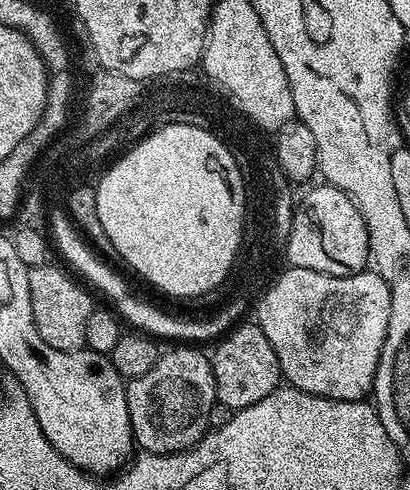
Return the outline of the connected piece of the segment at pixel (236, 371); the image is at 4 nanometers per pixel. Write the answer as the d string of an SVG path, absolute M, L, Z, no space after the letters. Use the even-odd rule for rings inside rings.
M240 322L232 326L216 342L215 352L210 352L211 368L215 378L215 398L233 413L249 405L257 405L265 397L275 394L281 386L277 353L269 345L269 337L260 329L258 322Z

